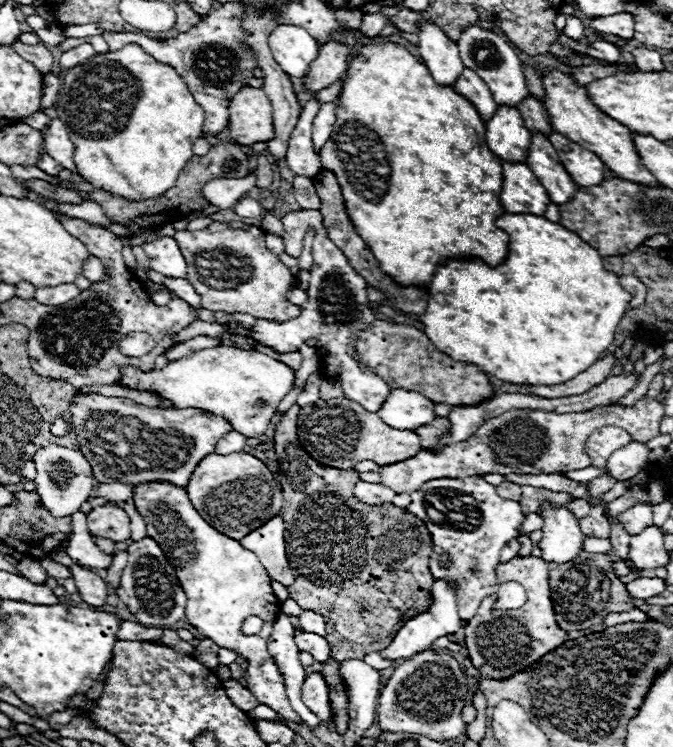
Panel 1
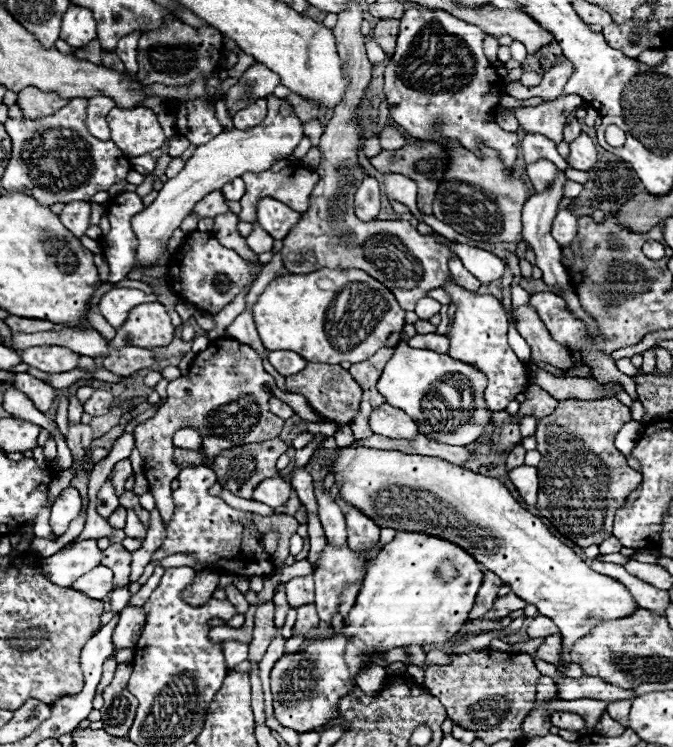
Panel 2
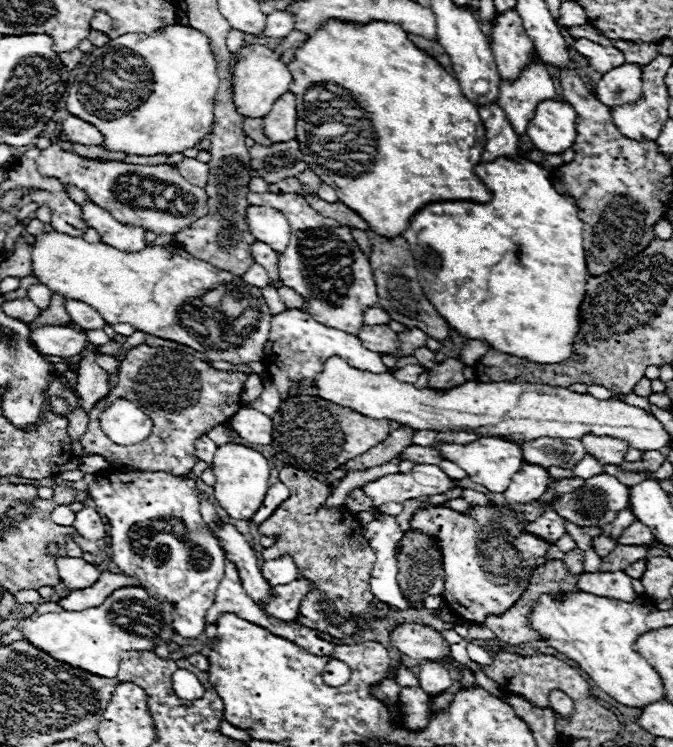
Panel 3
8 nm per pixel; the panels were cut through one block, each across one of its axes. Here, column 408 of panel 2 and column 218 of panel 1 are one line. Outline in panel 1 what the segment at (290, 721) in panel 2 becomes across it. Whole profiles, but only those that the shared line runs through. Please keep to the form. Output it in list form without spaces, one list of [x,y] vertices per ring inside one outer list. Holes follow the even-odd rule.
[[[160,480],[134,484],[132,500],[136,512],[146,522],[148,536],[160,544],[166,554],[166,560],[176,568],[180,586],[188,596],[186,620],[218,646],[230,648],[248,660],[244,682],[260,704],[270,706],[284,720],[302,722],[300,716],[288,704],[284,678],[266,648],[268,638],[272,634],[272,626],[280,614],[280,604],[274,596],[268,574],[256,554],[246,550],[238,540],[232,540],[212,528],[192,506],[186,490],[180,486]],[[252,614],[264,620],[264,628],[256,636],[242,636],[242,620]]]

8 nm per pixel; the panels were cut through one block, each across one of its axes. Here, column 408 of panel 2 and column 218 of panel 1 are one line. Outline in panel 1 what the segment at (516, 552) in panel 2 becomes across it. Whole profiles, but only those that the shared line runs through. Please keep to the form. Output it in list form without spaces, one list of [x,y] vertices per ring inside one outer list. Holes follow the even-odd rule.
[[[246,452],[226,456],[208,454],[196,466],[186,490],[192,506],[200,510],[200,516],[222,534],[228,534],[228,538],[236,540],[264,526],[282,510],[284,504],[280,484],[272,478],[272,472],[264,462]]]

